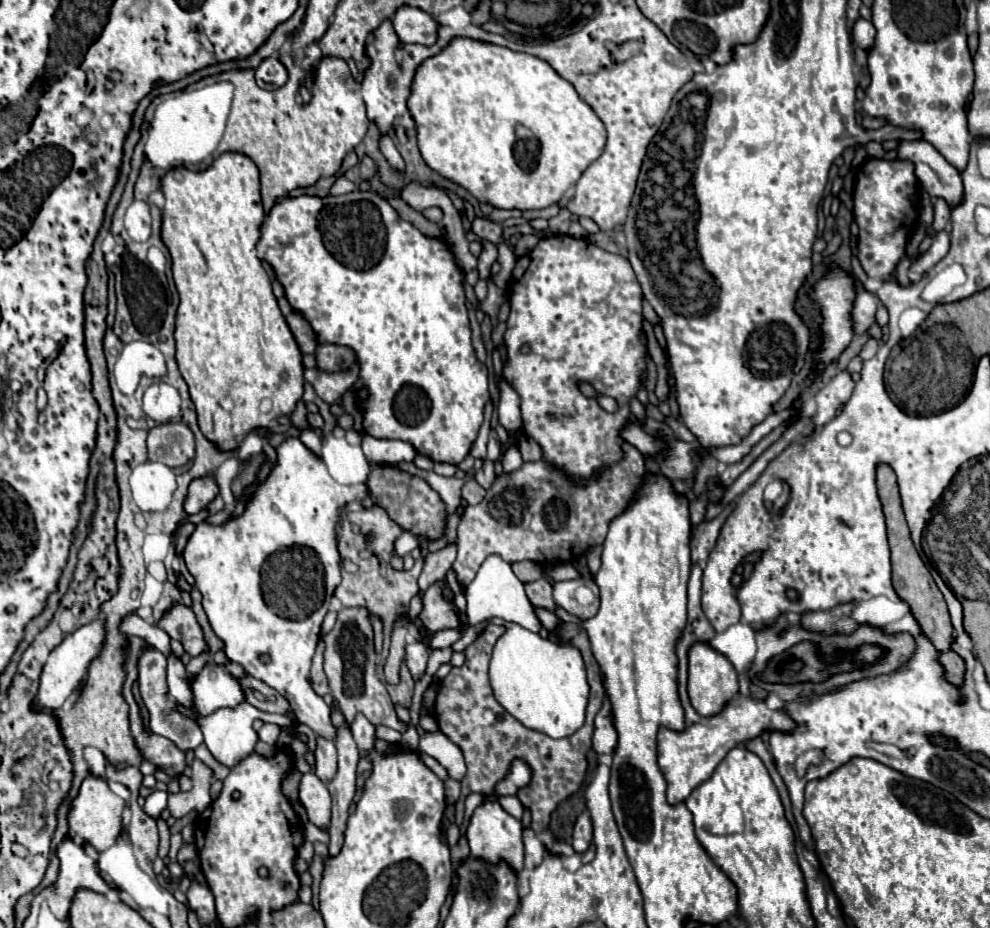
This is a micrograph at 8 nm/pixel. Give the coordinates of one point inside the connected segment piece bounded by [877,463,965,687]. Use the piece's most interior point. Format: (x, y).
(912, 582)

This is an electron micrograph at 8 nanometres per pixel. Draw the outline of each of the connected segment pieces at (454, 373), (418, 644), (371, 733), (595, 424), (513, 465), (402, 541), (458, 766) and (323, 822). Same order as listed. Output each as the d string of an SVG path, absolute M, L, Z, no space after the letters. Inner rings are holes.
M355 189L347 195L327 195L327 197L313 197L313 195L299 195L299 197L277 197L275 205L265 213L265 219L261 223L261 239L257 243L257 257L261 261L267 261L277 281L285 289L285 297L289 305L303 315L303 319L309 323L315 341L321 343L337 343L351 347L357 353L359 361L359 379L351 387L351 391L367 389L367 399L359 401L359 407L363 411L363 431L371 433L373 437L395 437L401 441L407 441L415 447L417 455L425 455L431 461L443 461L459 465L463 457L469 453L479 425L483 421L483 407L489 401L489 389L487 389L487 367L475 357L473 345L471 345L471 327L467 317L467 297L465 297L465 273L457 265L457 259L443 237L427 237L423 235L413 223L401 219L397 211L375 191L361 191Z
M413 641L407 645L405 663L407 663L413 679L419 679L423 675L425 667L427 667L427 659L429 659L429 651L423 641Z
M357 713L357 717L351 723L351 733L361 751L361 757L365 757L373 749L373 743L375 743L375 725L363 713Z
M567 234L547 235L541 237L541 241L537 243L537 247L527 253L525 257L521 257L513 269L513 279L511 279L511 315L507 319L507 333L505 333L505 347L507 347L507 365L503 367L503 377L515 387L515 391L521 397L521 413L523 413L523 429L529 437L533 437L541 447L543 447L543 457L547 457L547 461L555 461L555 465L563 465L563 469L567 469L567 473L575 475L579 481L585 481L595 469L607 465L607 461L615 461L615 457L619 457L619 445L623 443L623 439L619 437L619 425L623 425L623 421L627 421L629 417L629 399L637 393L641 379L645 377L645 347L639 341L639 333L641 333L641 287L639 281L635 279L635 273L629 265L629 261L623 255L613 255L607 253L603 249L599 249L597 245L593 245L587 239L573 239ZM523 345L529 345L529 353L521 353ZM577 381L589 381L599 395L609 395L617 401L617 411L615 413L607 413L595 399L585 397L579 389L577 389Z
M509 445L509 447L505 447L501 461L503 461L503 469L505 469L505 473L511 473L511 469L519 469L519 465L523 463L521 453L519 453L519 447L517 447L517 445Z
M405 531L405 533L395 541L395 555L405 557L405 555L409 555L417 545L419 545L417 537L415 537L413 533L407 533L407 531Z
M427 731L419 739L419 751L435 757L453 779L461 781L466 774L467 767L461 749L441 731Z
M305 773L299 781L299 801L303 803L307 817L319 829L325 829L331 819L331 797L325 783L315 773Z

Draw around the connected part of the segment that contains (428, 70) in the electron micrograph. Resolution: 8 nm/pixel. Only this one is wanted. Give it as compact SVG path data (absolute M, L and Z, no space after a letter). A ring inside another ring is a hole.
M453 37L441 53L417 67L407 107L417 125L419 149L425 163L465 187L479 201L501 209L527 211L559 203L605 145L603 121L547 61L471 37ZM519 123L533 133L535 141L517 139L515 125Z

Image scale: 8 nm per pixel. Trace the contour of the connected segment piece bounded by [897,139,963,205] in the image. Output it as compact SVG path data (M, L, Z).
M899 141L897 157L915 165L915 175L923 189L933 197L943 197L949 205L957 205L963 197L959 171L927 141Z

